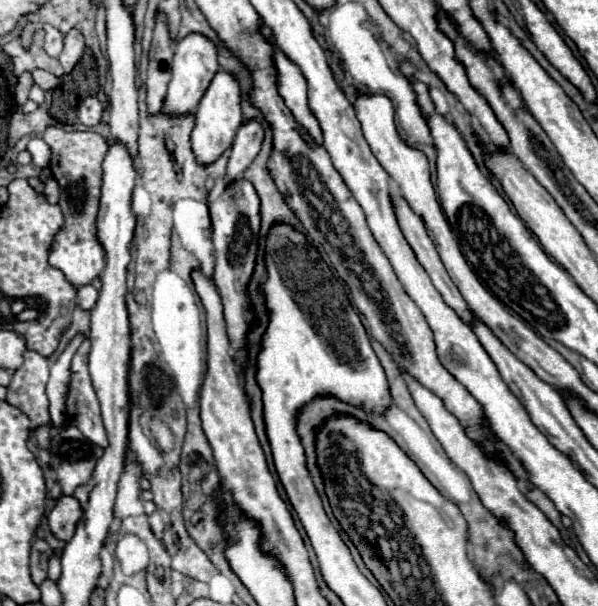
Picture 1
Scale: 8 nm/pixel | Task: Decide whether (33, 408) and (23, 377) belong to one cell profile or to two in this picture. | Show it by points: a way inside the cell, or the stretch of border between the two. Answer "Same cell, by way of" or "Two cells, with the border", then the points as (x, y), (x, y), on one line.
Same cell, by way of (33, 392)

